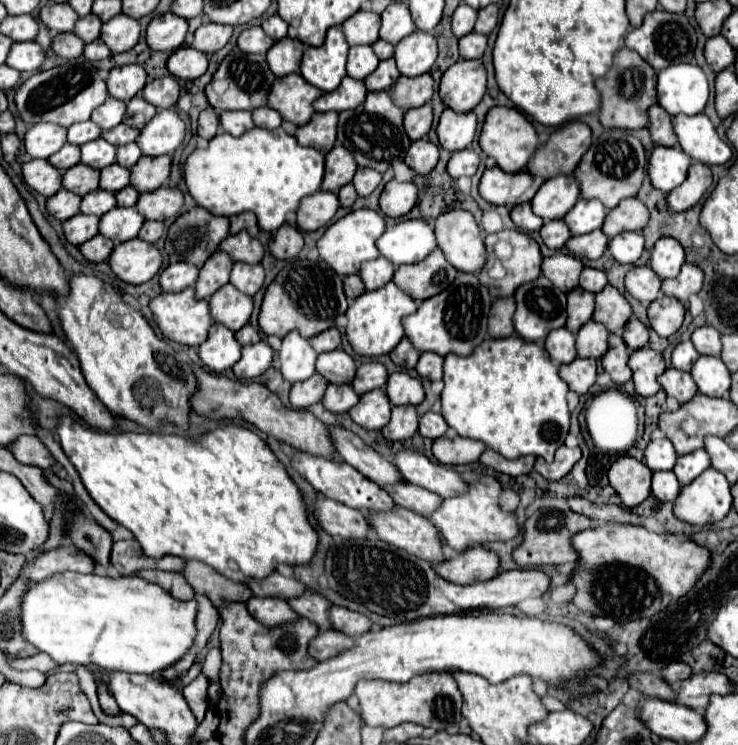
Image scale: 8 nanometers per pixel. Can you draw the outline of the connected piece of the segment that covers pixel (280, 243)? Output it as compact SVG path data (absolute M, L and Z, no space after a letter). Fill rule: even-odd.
M281 225L279 231L269 241L269 251L275 259L291 259L303 249L303 235L297 227Z

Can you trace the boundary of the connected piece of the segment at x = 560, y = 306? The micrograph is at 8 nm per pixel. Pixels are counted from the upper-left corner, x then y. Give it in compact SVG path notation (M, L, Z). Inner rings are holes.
M543 275L531 283L521 285L519 291L515 293L515 303L517 303L517 311L513 315L513 327L517 335L523 337L525 341L541 343L553 329L565 327L567 295L561 289L557 289L553 283L549 283L549 279L545 279Z

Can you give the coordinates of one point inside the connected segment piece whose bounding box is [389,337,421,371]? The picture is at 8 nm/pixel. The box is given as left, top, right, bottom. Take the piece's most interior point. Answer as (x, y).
(405, 355)

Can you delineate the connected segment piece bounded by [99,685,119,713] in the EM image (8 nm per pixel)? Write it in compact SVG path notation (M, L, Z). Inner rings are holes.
M105 685L99 687L99 701L101 701L101 705L103 705L103 709L105 709L107 713L117 713L117 711L119 711L115 699L109 695L109 691L107 691Z

